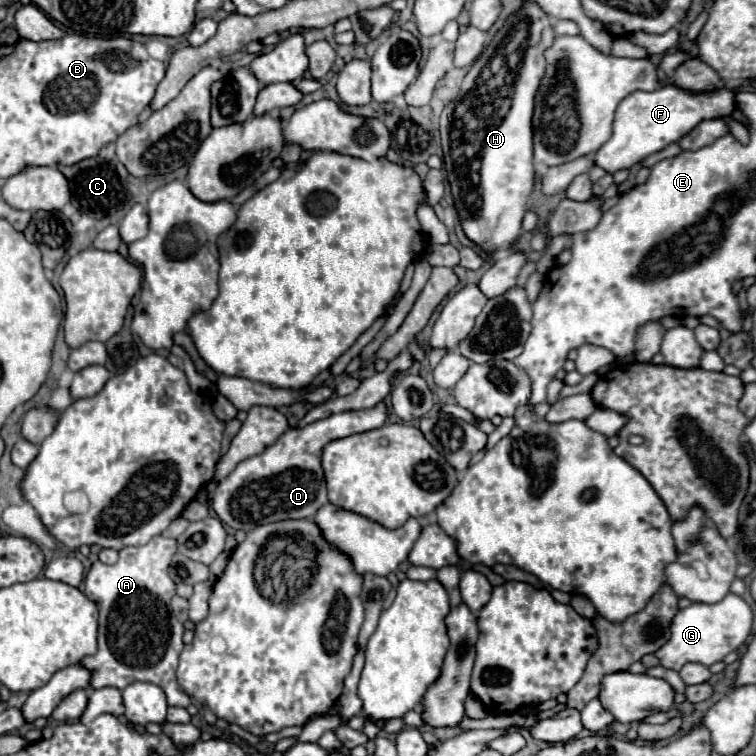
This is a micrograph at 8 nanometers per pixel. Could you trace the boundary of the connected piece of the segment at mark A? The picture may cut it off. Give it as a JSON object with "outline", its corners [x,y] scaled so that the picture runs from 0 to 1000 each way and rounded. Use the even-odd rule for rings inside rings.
{"outline":[[[208,708],[192,721],[160,726],[152,747],[126,742],[118,753],[112,787],[131,803],[131,858],[107,877],[123,888],[120,911],[155,909],[163,914],[171,903],[197,901],[218,914],[224,933],[253,933],[253,922],[237,911],[231,898],[245,835],[242,824],[229,816],[224,803],[231,787],[231,771],[221,761],[221,750],[231,731],[231,713]]]}

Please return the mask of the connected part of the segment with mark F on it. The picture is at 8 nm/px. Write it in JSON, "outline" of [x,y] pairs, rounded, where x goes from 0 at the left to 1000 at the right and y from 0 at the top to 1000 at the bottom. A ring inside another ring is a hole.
{"outline":[[[893,112],[872,115],[864,123],[840,120],[829,126],[819,144],[813,147],[811,179],[808,184],[784,205],[787,218],[800,224],[803,229],[813,229],[819,224],[832,224],[840,216],[848,216],[856,205],[880,197],[885,189],[898,187],[909,179],[919,165],[943,155],[964,155],[972,144],[972,123],[967,118],[954,118],[943,123],[911,123],[896,118]]]}

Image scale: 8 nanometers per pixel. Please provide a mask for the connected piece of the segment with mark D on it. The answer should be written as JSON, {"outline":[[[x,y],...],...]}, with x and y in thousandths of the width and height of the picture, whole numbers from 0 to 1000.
{"outline":[[[504,530],[491,541],[443,546],[433,554],[422,554],[403,565],[380,567],[369,583],[353,591],[345,602],[319,610],[311,623],[298,631],[282,655],[282,673],[290,687],[308,700],[332,702],[343,694],[372,687],[414,684],[427,668],[433,668],[430,628],[425,620],[425,597],[438,581],[451,581],[467,573],[499,567],[512,554],[512,538]]]}

